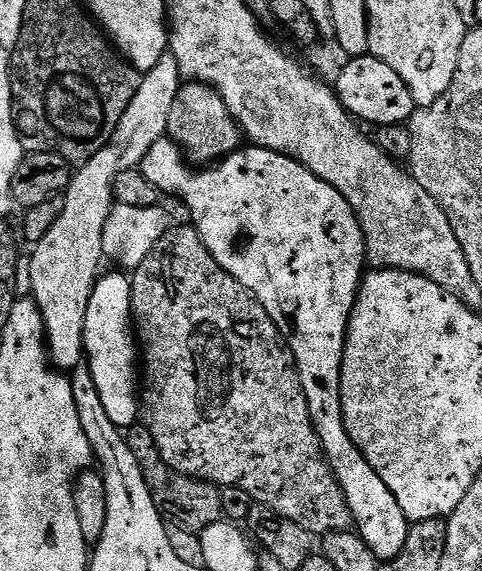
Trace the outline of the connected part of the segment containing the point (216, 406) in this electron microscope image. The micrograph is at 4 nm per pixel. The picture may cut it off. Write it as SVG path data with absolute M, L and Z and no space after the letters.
M191 224L185 226L173 225L158 240L158 244L142 260L142 264L131 275L132 279L132 321L134 333L138 339L139 349L142 351L142 386L148 391L139 395L142 407L142 422L148 427L150 436L154 436L154 444L162 456L164 463L174 472L185 474L191 478L201 478L204 482L212 482L218 487L242 488L246 496L250 496L257 506L264 506L286 520L294 520L303 530L313 536L323 536L352 530L354 523L352 513L346 504L346 496L334 476L334 472L324 459L324 449L320 446L320 437L316 435L314 424L310 420L306 392L300 383L300 374L296 370L296 360L292 357L292 350L284 340L284 335L274 324L266 308L230 272L226 272L210 256L206 244L202 244L202 236L198 236L196 227Z

